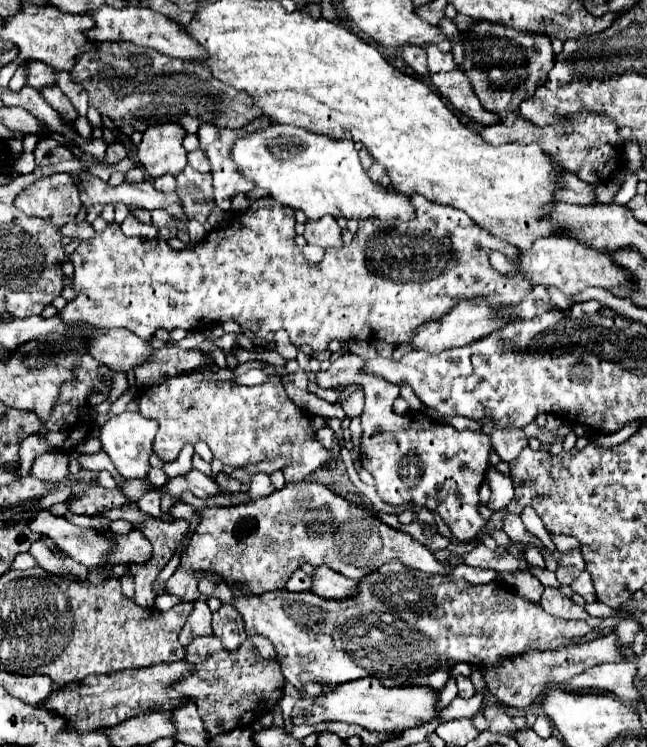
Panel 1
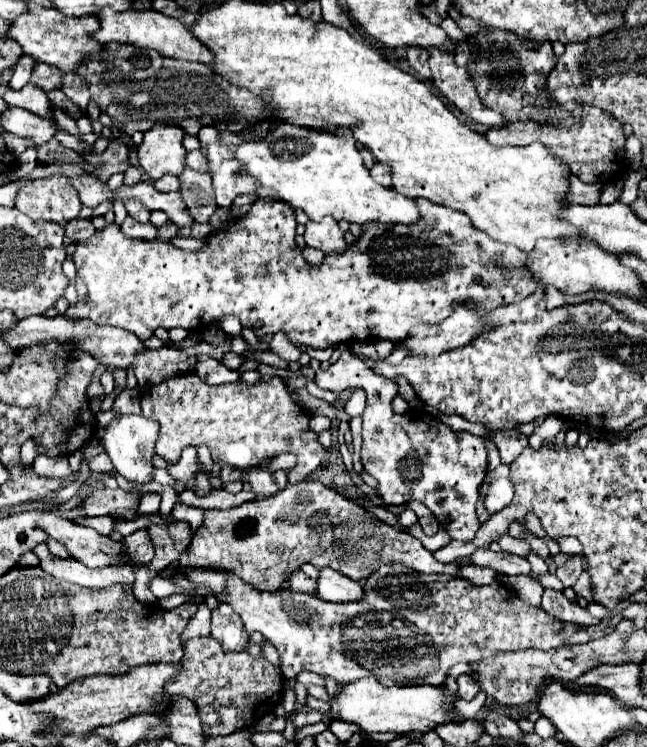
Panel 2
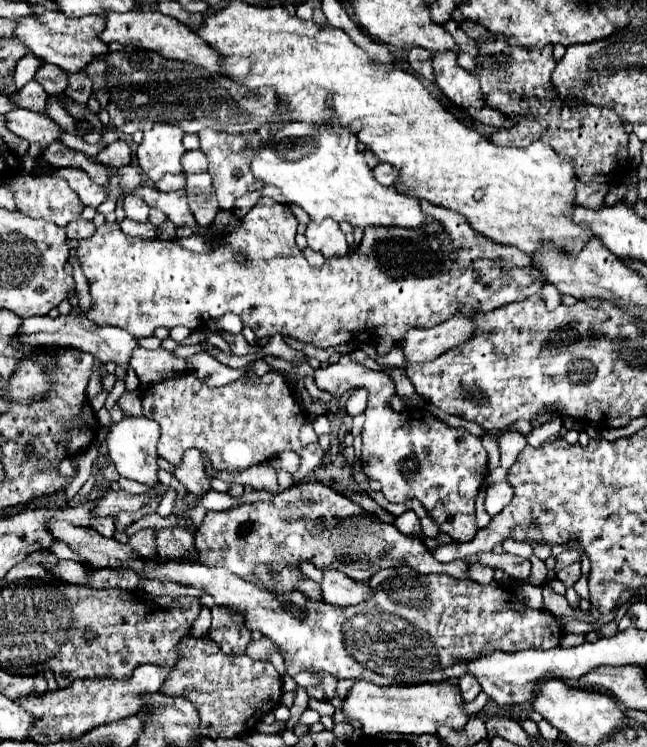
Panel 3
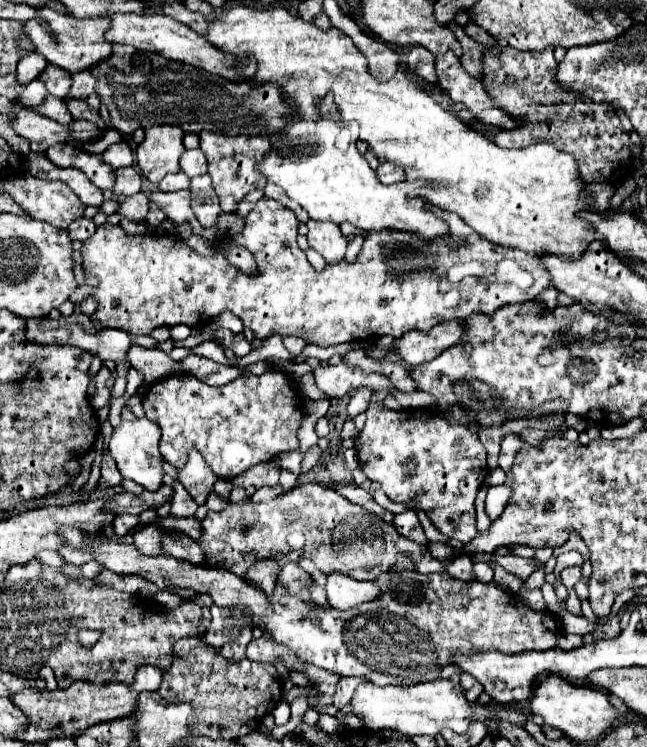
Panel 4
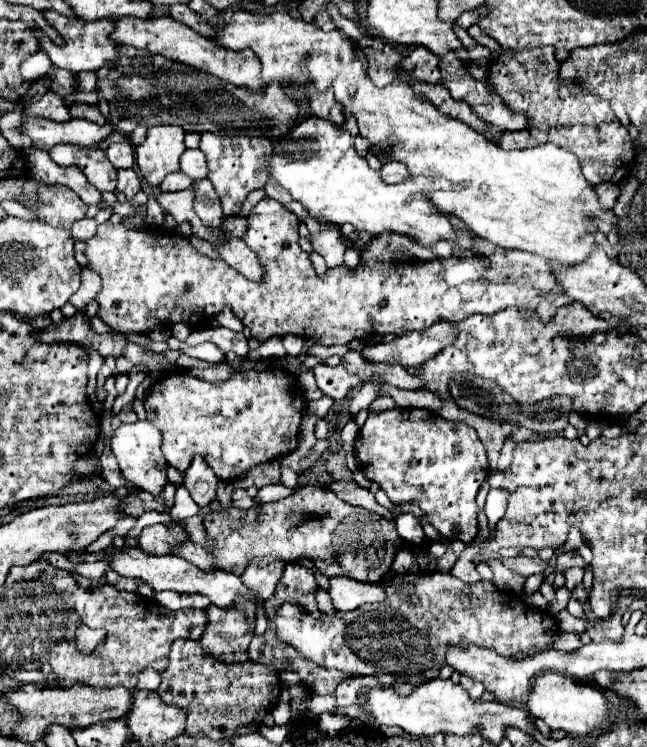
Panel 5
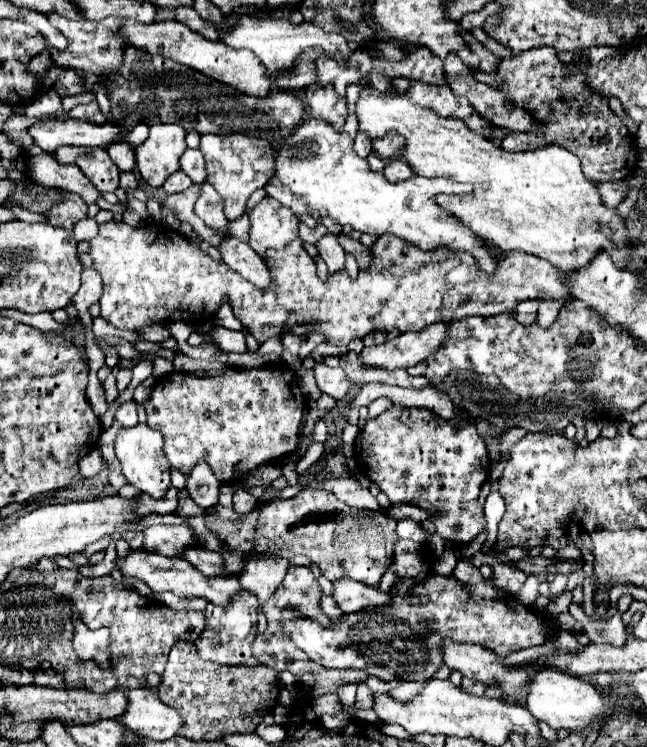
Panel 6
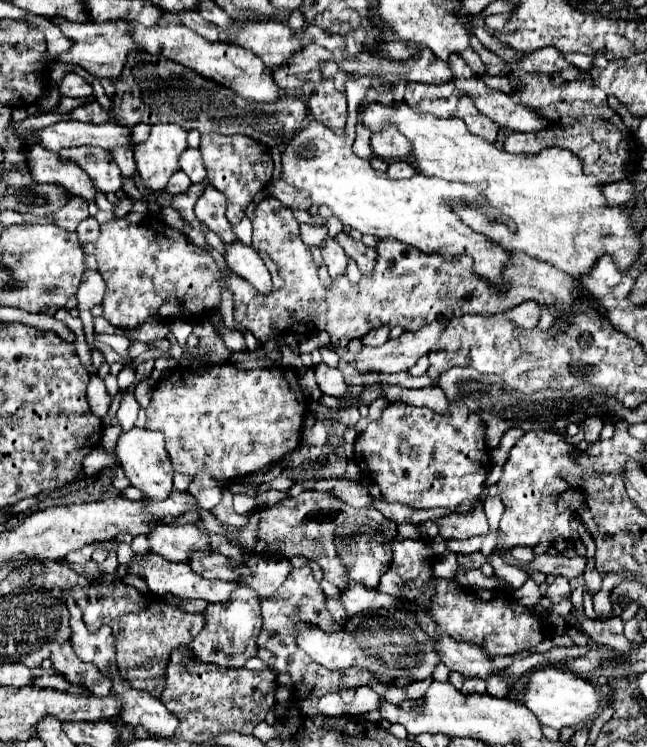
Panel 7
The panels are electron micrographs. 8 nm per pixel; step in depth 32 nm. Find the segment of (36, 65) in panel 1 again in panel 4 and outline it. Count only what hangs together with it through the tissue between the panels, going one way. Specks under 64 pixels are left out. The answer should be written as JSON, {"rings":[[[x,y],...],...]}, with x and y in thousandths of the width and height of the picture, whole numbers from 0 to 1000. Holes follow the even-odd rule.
{"rings":[[[74,88],[62,99],[62,107],[71,112],[74,123],[90,131],[102,131],[111,115],[111,99],[105,99],[102,94],[93,94],[90,88]]]}

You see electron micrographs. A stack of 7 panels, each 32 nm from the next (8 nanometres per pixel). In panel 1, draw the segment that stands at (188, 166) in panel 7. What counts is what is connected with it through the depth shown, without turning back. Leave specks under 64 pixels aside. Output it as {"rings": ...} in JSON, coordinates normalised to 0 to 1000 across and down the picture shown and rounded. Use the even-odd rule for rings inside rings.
{"rings":[[[312,201],[291,203],[291,220],[306,230],[321,230],[321,212],[315,209]]]}

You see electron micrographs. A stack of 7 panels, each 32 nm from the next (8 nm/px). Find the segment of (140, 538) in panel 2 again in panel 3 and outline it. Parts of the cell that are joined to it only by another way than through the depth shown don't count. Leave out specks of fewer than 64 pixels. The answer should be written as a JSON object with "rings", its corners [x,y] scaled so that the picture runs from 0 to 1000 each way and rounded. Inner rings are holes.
{"rings":[[[216,710],[207,718],[201,718],[198,726],[219,747],[238,747],[241,744],[241,720],[238,720],[238,710]]]}

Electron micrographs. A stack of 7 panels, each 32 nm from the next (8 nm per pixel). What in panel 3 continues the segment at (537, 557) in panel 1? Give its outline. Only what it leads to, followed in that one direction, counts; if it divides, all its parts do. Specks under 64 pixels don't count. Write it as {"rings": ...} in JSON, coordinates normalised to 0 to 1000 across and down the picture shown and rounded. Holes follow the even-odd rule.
{"rings":[[[822,744],[819,747],[819,752],[822,752],[822,768],[819,768],[819,774],[816,774],[816,782],[822,782],[822,784],[838,784],[841,782],[841,774],[844,774],[844,755],[835,750],[835,747],[828,747],[828,744]]]}

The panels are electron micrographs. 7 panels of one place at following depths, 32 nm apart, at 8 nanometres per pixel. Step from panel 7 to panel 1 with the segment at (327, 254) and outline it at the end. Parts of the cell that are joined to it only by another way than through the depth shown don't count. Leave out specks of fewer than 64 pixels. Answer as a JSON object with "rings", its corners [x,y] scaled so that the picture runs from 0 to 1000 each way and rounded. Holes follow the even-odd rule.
{"rings":[[[501,289],[495,295],[476,295],[470,303],[473,303],[470,319],[473,319],[476,327],[495,329],[501,335],[529,329],[529,321],[526,321],[529,308],[526,308],[526,303],[519,300],[519,295],[513,289]]]}

